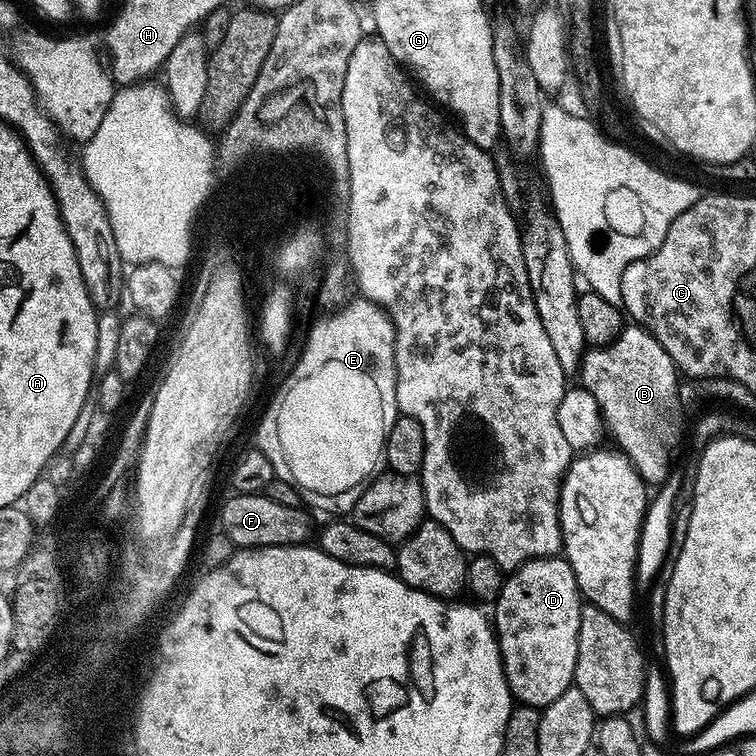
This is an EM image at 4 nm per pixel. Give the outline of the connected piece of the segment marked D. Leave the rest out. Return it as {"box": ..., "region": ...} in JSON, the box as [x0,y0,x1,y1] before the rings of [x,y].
{"box":[494,555,582,710],"region":[[[559,555],[527,560],[505,579],[494,607],[496,641],[512,695],[521,705],[543,710],[574,684],[582,607],[574,570]]]}

